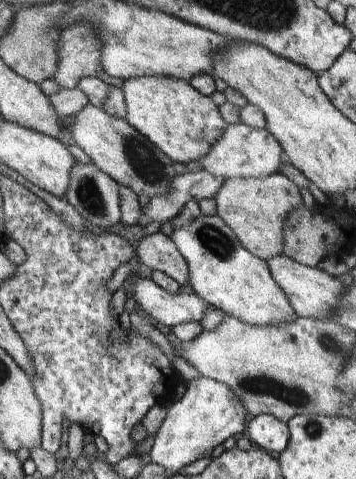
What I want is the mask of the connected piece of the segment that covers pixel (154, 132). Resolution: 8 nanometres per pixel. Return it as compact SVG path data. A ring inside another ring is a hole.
M142 76L124 80L121 89L127 105L127 118L125 120L136 131L147 137L158 149L161 149L173 162L187 164L204 157L210 151L211 145L223 136L228 125L212 98L198 93L192 85L184 80L168 76Z

